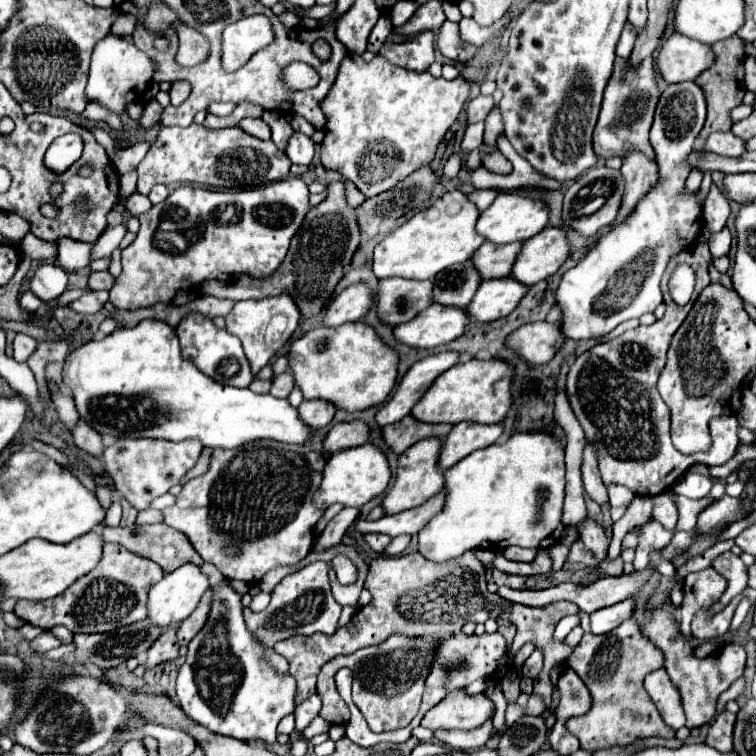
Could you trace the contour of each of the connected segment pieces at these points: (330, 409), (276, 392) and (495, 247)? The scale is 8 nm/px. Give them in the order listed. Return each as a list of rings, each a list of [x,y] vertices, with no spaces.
[[[304,400],[300,406],[300,418],[312,426],[314,430],[320,430],[324,426],[328,426],[336,414],[336,406],[328,400]]]
[[[276,376],[274,382],[272,382],[270,394],[276,396],[276,398],[288,398],[292,386],[294,386],[294,378],[292,376]]]
[[[486,240],[480,250],[472,256],[472,262],[476,262],[476,268],[480,270],[480,276],[484,280],[490,278],[504,278],[512,272],[512,266],[516,262],[516,256],[520,252],[524,242],[512,242],[512,244],[494,244]]]

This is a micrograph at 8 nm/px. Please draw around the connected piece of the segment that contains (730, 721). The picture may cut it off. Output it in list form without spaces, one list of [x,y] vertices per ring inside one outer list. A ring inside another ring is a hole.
[[[728,711],[718,714],[710,728],[708,728],[708,736],[706,736],[706,744],[720,750],[720,752],[728,752],[733,750],[733,729],[736,722],[736,714]]]

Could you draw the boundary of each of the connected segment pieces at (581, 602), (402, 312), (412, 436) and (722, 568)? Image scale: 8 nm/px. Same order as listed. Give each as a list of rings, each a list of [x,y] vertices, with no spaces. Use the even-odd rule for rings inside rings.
[[[648,566],[646,570],[634,572],[630,576],[624,574],[620,578],[602,578],[602,580],[598,580],[594,584],[588,584],[588,586],[582,586],[582,584],[558,584],[558,586],[552,586],[552,588],[546,588],[546,590],[512,590],[512,588],[500,586],[498,594],[504,600],[524,604],[524,606],[532,606],[532,608],[542,608],[542,606],[548,606],[548,604],[554,604],[554,602],[560,602],[560,600],[568,600],[568,602],[574,602],[582,612],[590,614],[594,610],[600,610],[600,608],[606,608],[606,606],[612,606],[612,604],[618,604],[622,600],[630,598],[648,580],[650,572],[652,572],[652,566]]]
[[[386,278],[380,280],[378,290],[378,316],[386,324],[410,322],[416,314],[432,306],[432,280],[410,280],[410,278]]]
[[[406,416],[400,422],[394,422],[390,426],[384,426],[382,428],[382,434],[384,434],[384,442],[394,452],[402,454],[412,444],[416,444],[418,440],[422,440],[426,436],[446,438],[450,430],[452,430],[452,424],[424,424],[424,422],[416,420],[414,416]]]
[[[732,552],[720,554],[712,566],[716,568],[716,572],[720,572],[728,580],[728,590],[716,604],[712,605],[712,614],[714,614],[716,610],[722,610],[736,594],[740,594],[748,586],[748,568],[740,560],[740,556],[734,556]]]

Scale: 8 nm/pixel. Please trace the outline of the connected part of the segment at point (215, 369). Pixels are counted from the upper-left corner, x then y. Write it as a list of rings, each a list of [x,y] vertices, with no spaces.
[[[200,312],[186,314],[176,326],[176,334],[180,338],[184,358],[190,358],[198,366],[198,370],[210,376],[212,380],[226,386],[236,386],[236,388],[248,388],[250,382],[254,380],[250,372],[250,364],[242,352],[240,340],[228,330],[218,330],[208,316]]]

